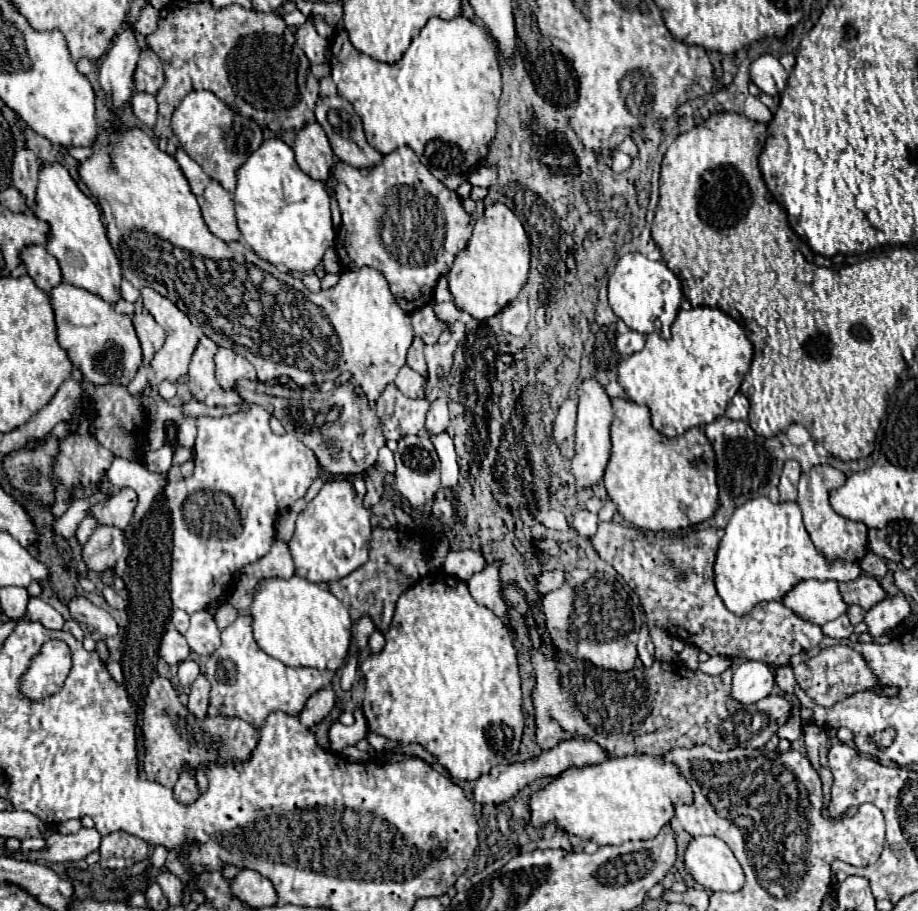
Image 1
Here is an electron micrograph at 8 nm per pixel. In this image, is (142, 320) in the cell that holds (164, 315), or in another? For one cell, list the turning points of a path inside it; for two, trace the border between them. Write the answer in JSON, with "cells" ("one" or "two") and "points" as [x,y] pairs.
{"cells":"two","points":[[141,307],[155,318],[155,321],[165,330],[166,335],[166,342],[164,342],[162,349],[155,353],[149,365],[142,366]]}

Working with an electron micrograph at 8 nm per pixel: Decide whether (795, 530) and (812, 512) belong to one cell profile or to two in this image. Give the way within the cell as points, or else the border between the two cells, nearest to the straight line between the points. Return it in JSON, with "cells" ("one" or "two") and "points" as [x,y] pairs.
{"cells":"two","points":[[796,502],[801,508],[807,533],[811,536],[815,547],[827,559],[839,558],[858,563]]}

